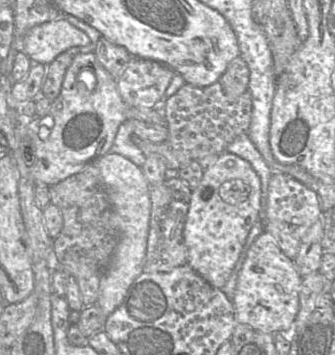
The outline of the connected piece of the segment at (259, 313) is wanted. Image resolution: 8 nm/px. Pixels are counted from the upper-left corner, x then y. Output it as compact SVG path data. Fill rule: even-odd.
M263 231L250 246L238 275L233 298L237 322L261 333L291 332L300 307L301 283L294 260L281 251L270 233Z

